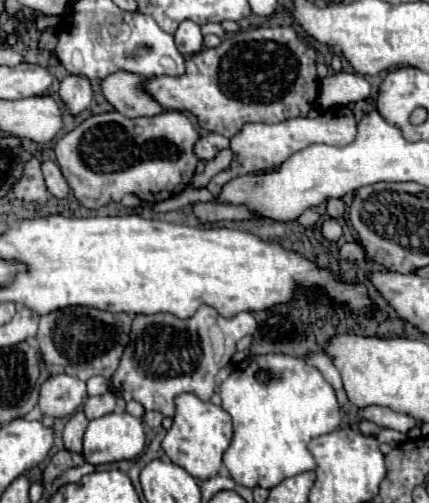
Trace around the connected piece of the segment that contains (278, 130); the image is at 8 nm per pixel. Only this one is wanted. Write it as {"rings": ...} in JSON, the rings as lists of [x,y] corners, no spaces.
{"rings":[[[338,106],[338,108],[330,108],[326,112],[322,112],[318,118],[310,120],[310,118],[290,118],[286,122],[280,124],[246,124],[242,128],[242,132],[238,132],[236,136],[232,136],[230,140],[230,148],[234,152],[234,160],[230,164],[228,170],[222,170],[220,174],[216,174],[210,184],[208,190],[218,196],[220,188],[242,174],[250,174],[250,172],[258,172],[258,170],[268,170],[268,168],[276,168],[278,164],[282,164],[286,158],[292,156],[292,152],[298,152],[310,144],[330,144],[330,146],[348,146],[356,140],[356,120],[354,114],[348,106]]]}

